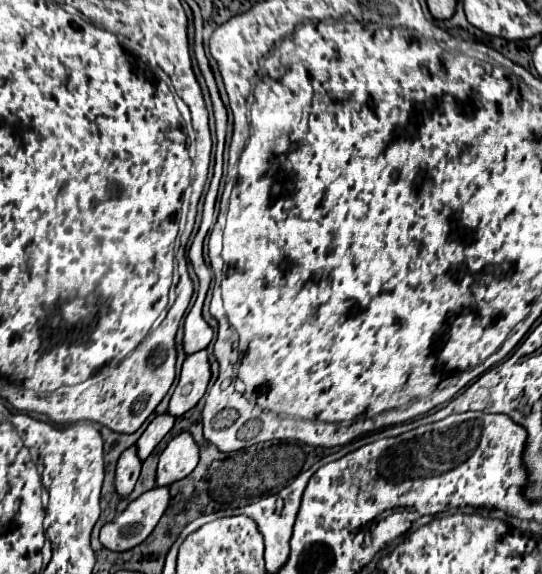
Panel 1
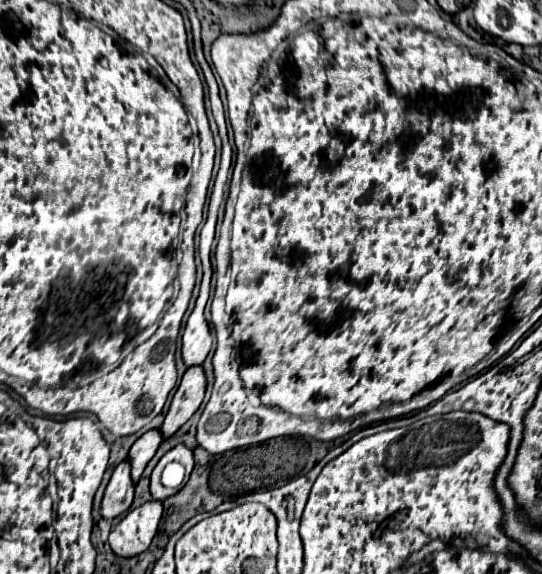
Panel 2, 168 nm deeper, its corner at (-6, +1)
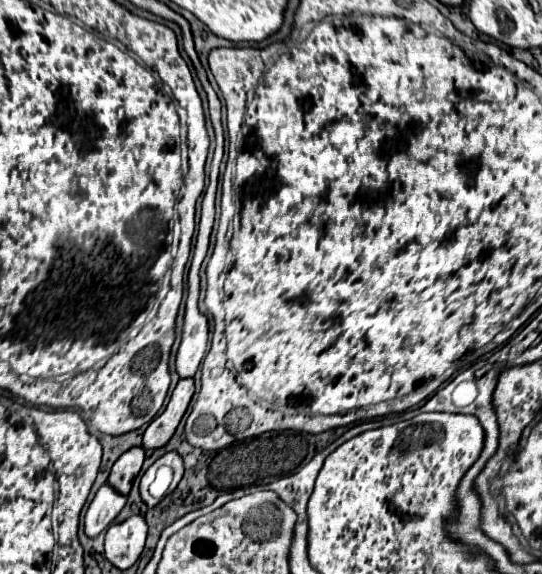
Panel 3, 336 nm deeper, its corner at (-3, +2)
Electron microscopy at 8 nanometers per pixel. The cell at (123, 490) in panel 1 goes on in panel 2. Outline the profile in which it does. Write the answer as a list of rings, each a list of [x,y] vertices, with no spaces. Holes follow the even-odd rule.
[[[128,459],[114,469],[102,499],[102,517],[114,519],[130,509],[134,499],[134,481],[130,477],[130,469],[132,465]]]

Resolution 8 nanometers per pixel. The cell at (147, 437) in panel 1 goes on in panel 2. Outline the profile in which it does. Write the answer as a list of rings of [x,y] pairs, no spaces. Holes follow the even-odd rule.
[[[150,429],[146,431],[130,449],[128,459],[132,461],[132,479],[138,481],[142,471],[146,469],[148,461],[154,457],[154,453],[158,451],[162,443],[162,431],[160,429]]]

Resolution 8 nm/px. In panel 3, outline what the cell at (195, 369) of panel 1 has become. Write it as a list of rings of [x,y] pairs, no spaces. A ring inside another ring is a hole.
[[[179,380],[177,388],[171,394],[171,400],[169,400],[165,412],[161,416],[157,416],[147,426],[147,430],[143,434],[143,448],[151,448],[151,450],[163,448],[171,440],[177,424],[181,422],[187,406],[191,402],[193,390],[195,390],[193,380]]]

